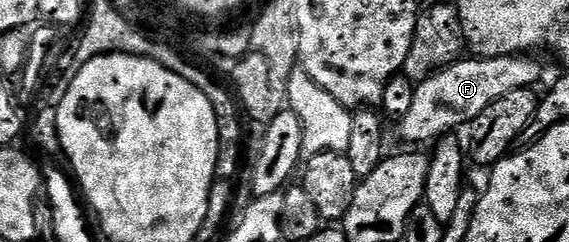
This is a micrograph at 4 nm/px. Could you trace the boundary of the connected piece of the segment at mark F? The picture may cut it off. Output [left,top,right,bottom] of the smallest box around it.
[399,53,541,143]

